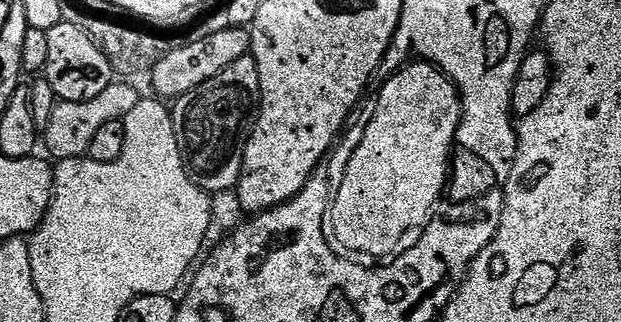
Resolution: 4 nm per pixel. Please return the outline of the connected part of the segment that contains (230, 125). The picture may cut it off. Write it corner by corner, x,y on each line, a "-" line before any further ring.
248,54
237,58
217,78
209,78
209,82
201,82
197,90
189,90
189,94
179,97
171,108
171,121
177,134
177,146
181,150
183,165
187,173
191,175
191,181
208,194
215,192
227,192
236,187
239,175
243,169
243,155
245,146
255,129
255,123
259,120
259,107
263,105
261,94
261,74
257,74
257,62
255,57

